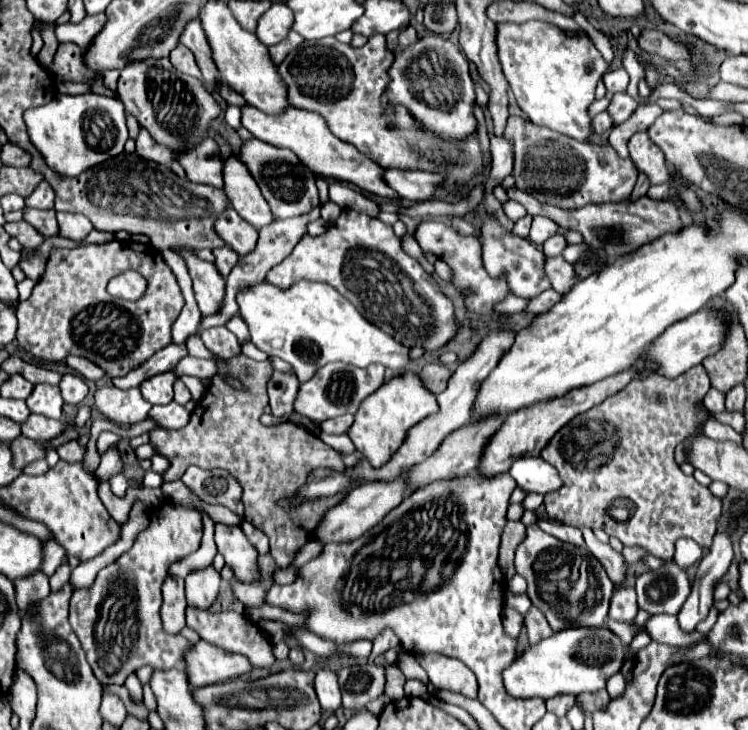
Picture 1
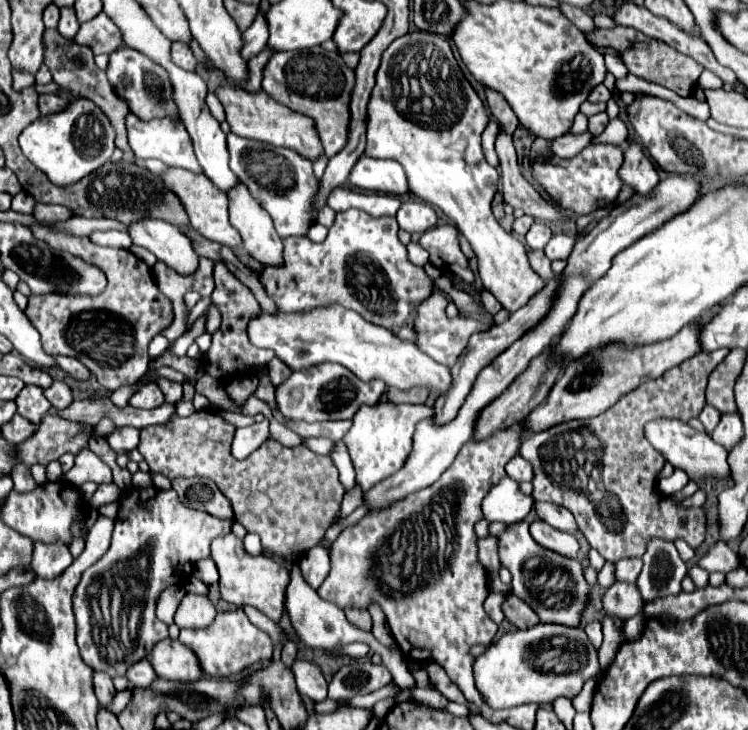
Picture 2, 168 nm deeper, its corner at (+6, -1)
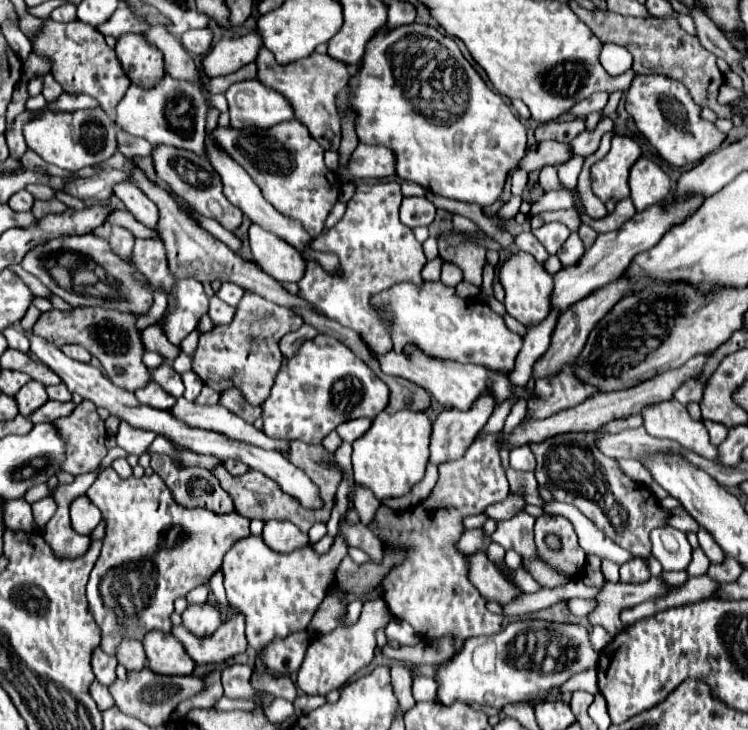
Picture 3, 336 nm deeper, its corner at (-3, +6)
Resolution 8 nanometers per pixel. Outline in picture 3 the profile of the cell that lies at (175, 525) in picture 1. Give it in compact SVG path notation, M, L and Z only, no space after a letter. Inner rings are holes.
M108 468L86 490L86 498L106 520L100 558L90 574L86 594L94 620L102 628L100 648L110 654L118 640L142 640L146 630L170 632L174 600L186 598L200 584L208 586L232 544L250 536L250 520L238 512L214 514L206 508L180 508L156 474L122 480Z

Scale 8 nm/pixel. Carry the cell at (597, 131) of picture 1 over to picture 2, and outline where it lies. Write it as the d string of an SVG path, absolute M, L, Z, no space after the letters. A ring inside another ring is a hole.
M589 131L579 133L579 135L565 133L565 135L561 135L561 137L557 137L557 139L551 141L551 149L553 149L553 153L557 153L561 157L573 157L583 147L587 147L591 143L591 139L593 139L593 135Z

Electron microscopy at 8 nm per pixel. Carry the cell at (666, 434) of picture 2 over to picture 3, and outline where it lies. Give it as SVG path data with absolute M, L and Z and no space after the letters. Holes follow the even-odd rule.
M666 400L658 404L648 404L642 408L644 428L654 438L670 438L682 448L688 448L704 458L714 460L718 448L710 444L706 428L700 420L692 420L678 400Z

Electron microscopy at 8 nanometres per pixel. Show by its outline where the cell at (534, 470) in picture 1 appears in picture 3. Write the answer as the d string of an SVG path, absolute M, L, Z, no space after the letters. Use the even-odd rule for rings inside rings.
M526 446L526 448L514 448L510 452L510 468L514 470L524 470L524 472L530 472L536 468L536 460L534 460L534 454L532 450Z

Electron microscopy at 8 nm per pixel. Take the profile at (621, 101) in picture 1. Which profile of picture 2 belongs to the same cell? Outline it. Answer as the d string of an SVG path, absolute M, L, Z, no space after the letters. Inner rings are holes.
M601 111L601 113L593 115L593 117L589 117L589 131L593 131L593 135L597 137L607 127L607 123L609 123L609 117L607 117L605 111Z

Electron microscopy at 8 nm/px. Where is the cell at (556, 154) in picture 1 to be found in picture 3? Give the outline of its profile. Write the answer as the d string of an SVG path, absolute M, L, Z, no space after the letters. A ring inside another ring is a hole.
M614 136L610 152L592 166L592 190L606 202L610 198L622 200L630 196L628 174L642 156L640 146L628 136Z

